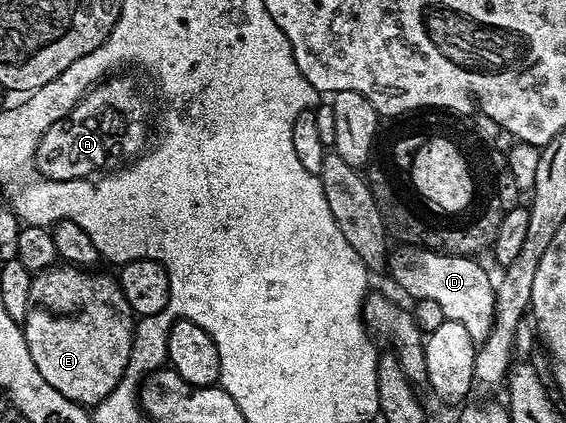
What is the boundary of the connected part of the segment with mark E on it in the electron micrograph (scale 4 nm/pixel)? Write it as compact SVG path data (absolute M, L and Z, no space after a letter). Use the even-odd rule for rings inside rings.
M56 263L50 269L43 269L40 273L34 274L29 287L29 311L27 317L21 322L25 343L29 347L29 355L33 355L33 363L37 363L37 371L41 371L41 379L45 379L45 383L49 383L49 387L53 387L53 391L61 391L61 395L65 395L65 399L84 407L93 407L97 403L101 403L101 399L105 399L105 395L109 395L109 391L113 391L113 387L117 387L117 383L123 377L125 367L129 363L131 344L135 341L136 318L121 291L118 280L112 274L110 277L107 273L95 272L99 271L81 269L66 263Z

